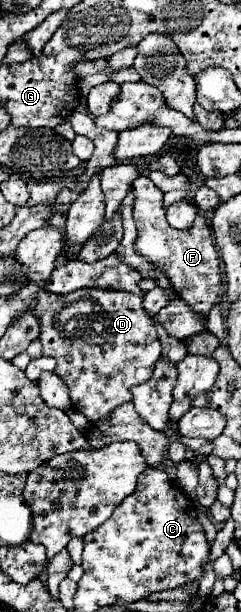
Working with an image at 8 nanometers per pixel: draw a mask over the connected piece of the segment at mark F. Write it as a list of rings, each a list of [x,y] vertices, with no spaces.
[[[139,176],[133,182],[135,204],[133,204],[133,218],[137,224],[137,240],[135,252],[141,254],[145,260],[155,264],[159,272],[169,276],[177,296],[183,298],[195,312],[207,314],[215,302],[221,300],[223,286],[221,286],[221,268],[219,268],[219,252],[213,246],[211,230],[203,216],[195,218],[195,224],[189,230],[175,230],[165,220],[163,208],[163,192],[147,178]]]

